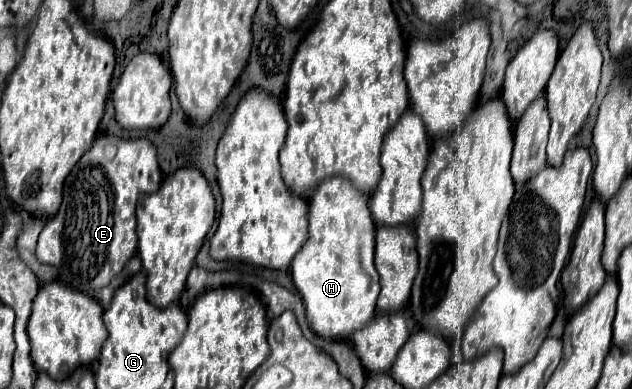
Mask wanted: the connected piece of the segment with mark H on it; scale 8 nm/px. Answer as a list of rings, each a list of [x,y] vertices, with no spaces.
[[[327,178],[319,190],[309,198],[309,238],[291,262],[291,278],[301,294],[307,310],[307,322],[313,332],[323,338],[349,338],[355,330],[365,326],[375,314],[379,296],[379,274],[373,260],[375,250],[375,222],[369,210],[369,198],[355,190],[347,178]]]

